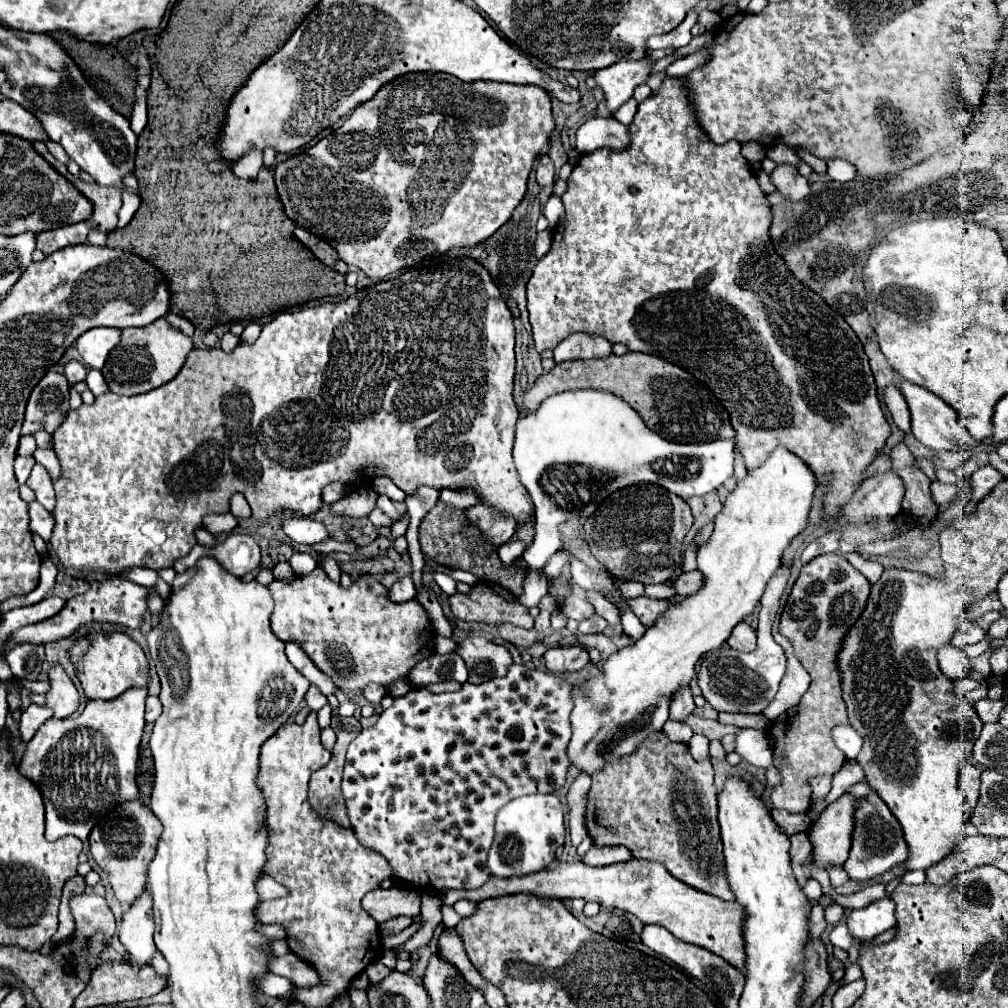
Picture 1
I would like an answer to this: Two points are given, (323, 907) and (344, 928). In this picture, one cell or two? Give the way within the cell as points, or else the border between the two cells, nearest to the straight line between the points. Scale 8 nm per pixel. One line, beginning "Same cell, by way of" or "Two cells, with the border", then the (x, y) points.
Same cell, by way of (348, 924)

